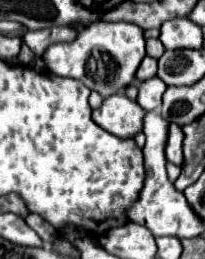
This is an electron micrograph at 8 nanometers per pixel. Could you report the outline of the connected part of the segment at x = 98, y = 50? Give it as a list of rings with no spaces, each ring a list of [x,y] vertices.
[[[101,21],[81,31],[77,39],[71,43],[51,45],[45,51],[43,61],[53,75],[73,77],[91,91],[97,91],[103,99],[107,99],[115,93],[123,93],[123,89],[127,89],[133,83],[135,71],[143,57],[145,57],[145,37],[141,27],[125,21],[117,23]]]

